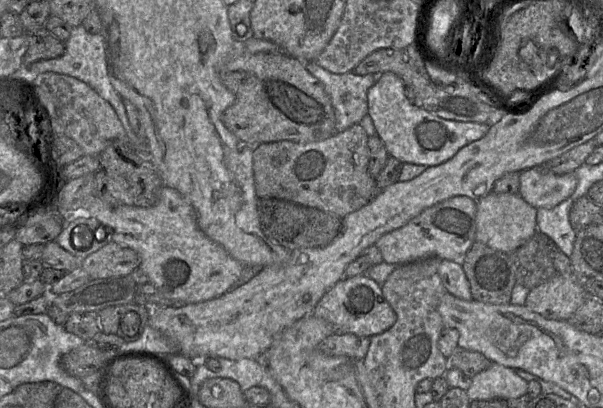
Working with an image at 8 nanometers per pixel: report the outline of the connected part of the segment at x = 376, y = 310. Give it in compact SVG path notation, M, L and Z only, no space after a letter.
M367 275L342 278L318 301L312 314L330 323L336 333L372 337L391 328L396 313L385 299L382 287Z

